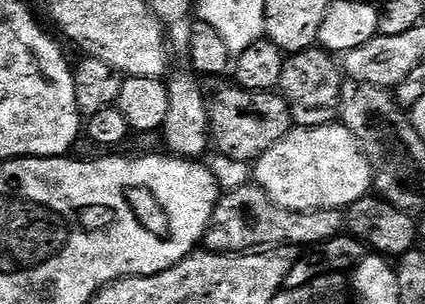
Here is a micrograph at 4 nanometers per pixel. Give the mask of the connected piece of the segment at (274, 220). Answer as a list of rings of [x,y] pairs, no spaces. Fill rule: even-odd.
[[[257,185],[242,187],[230,196],[219,198],[218,207],[210,219],[205,242],[211,248],[226,253],[250,253],[277,243],[299,243],[302,249],[319,244],[343,234],[344,219],[338,211],[289,211],[277,205]],[[246,211],[246,219],[242,216]]]

